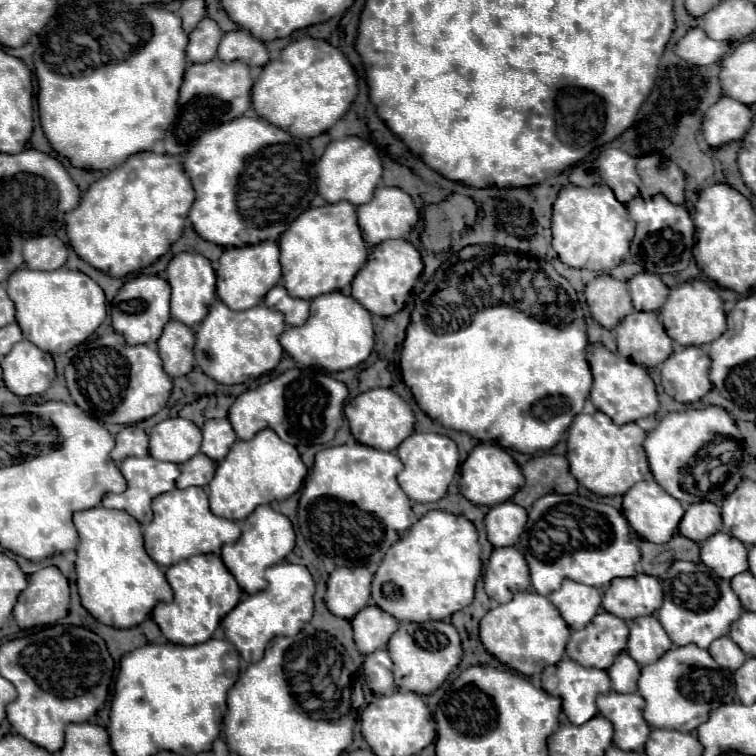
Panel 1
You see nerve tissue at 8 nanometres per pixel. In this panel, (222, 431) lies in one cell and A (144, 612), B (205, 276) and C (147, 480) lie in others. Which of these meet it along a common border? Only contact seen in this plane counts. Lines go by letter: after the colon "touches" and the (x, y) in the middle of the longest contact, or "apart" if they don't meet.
A: apart
B: apart
C: apart

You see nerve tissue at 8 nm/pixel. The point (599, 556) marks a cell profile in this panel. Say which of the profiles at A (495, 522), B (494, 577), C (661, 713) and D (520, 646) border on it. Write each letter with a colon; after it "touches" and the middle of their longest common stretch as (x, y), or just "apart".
A: touches (526, 521)
B: touches (528, 567)
C: apart
D: touches (539, 593)

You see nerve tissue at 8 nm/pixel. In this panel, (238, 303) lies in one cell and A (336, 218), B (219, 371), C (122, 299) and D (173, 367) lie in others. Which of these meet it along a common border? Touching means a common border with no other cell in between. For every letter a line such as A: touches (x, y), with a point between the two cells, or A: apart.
A: touches (279, 261)
B: touches (235, 309)
C: apart
D: apart

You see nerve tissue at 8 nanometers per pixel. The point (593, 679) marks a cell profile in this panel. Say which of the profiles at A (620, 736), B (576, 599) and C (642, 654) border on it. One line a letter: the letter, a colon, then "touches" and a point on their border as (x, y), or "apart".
A: touches (596, 698)
B: apart
C: apart

